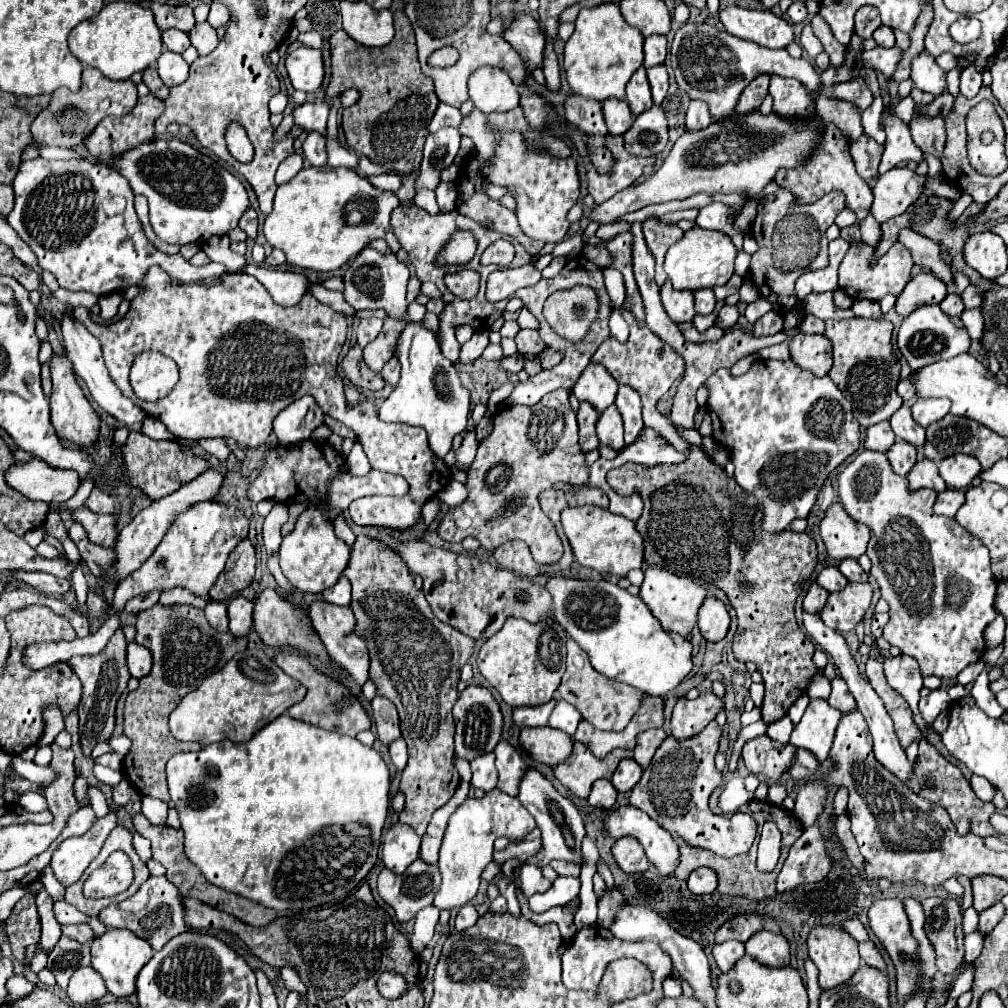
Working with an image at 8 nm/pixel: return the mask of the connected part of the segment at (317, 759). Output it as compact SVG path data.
M286 713L278 719L264 725L250 741L246 743L232 743L232 741L220 741L212 743L208 747L202 747L198 753L178 753L174 755L166 765L168 775L168 789L170 799L174 801L174 807L178 811L182 831L184 831L184 849L188 859L202 871L202 875L208 879L208 883L222 887L226 891L232 891L236 895L244 895L246 899L252 899L256 903L264 903L266 907L274 911L308 911L312 907L324 907L328 903L336 903L342 897L346 897L350 891L354 891L378 857L380 847L380 835L384 827L384 819L388 815L388 791L390 791L390 773L386 763L382 761L380 753L372 747L362 745L358 739L344 737L334 731L318 729L310 723L296 721L288 717Z

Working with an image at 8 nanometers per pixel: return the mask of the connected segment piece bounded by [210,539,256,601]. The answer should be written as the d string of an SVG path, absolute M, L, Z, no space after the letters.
M244 539L230 553L224 571L220 573L218 581L210 589L210 599L228 601L234 593L248 587L254 577L254 565L256 565L254 545L250 543L250 539Z

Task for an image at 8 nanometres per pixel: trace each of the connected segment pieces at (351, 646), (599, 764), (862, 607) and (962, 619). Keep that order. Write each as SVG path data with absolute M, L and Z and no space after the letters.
M316 599L310 603L310 619L312 619L312 625L314 625L316 633L320 635L322 643L326 645L326 651L330 653L330 657L340 667L344 667L350 673L350 677L362 687L368 681L368 649L366 649L366 643L358 635L354 635L356 619L354 619L352 609Z
M574 741L574 749L570 757L554 769L554 775L566 789L570 789L580 799L586 799L590 795L592 783L602 777L610 779L620 759L626 759L626 757L632 757L632 751L616 749L616 751L610 751L604 759L596 759L588 751L588 747L584 747L584 743Z
M848 583L842 591L830 593L820 617L830 629L850 631L864 617L870 599L870 583Z
M864 449L840 475L840 503L846 513L858 523L868 525L872 539L868 543L866 555L872 561L870 575L876 577L882 599L890 605L890 621L884 627L884 639L890 645L896 645L904 655L914 657L920 663L920 673L950 677L956 675L970 663L976 663L984 655L984 629L998 615L994 597L996 597L996 579L990 571L988 549L962 529L954 519L940 517L932 511L936 501L936 491L918 489L910 491L908 479L892 471L888 457L884 453Z

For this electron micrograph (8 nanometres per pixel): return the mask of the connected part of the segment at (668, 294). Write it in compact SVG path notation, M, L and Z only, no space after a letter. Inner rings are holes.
M666 281L660 287L660 293L662 293L662 305L664 305L668 317L674 323L692 321L692 317L696 315L694 313L694 295L692 295L692 291L676 291L672 287L672 283Z

